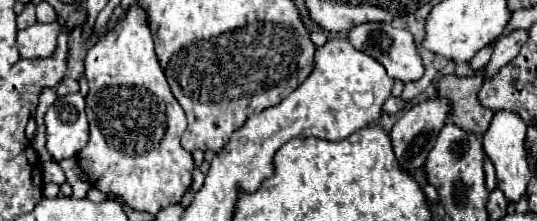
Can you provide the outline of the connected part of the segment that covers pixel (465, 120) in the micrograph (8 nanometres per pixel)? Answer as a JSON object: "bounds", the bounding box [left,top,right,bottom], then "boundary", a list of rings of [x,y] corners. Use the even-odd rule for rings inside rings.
{"bounds":[439,76,493,136],"boundary":[[[443,76],[439,80],[439,96],[445,96],[453,102],[451,120],[465,132],[483,136],[493,120],[493,110],[481,106],[477,94],[483,86],[481,76]]]}

